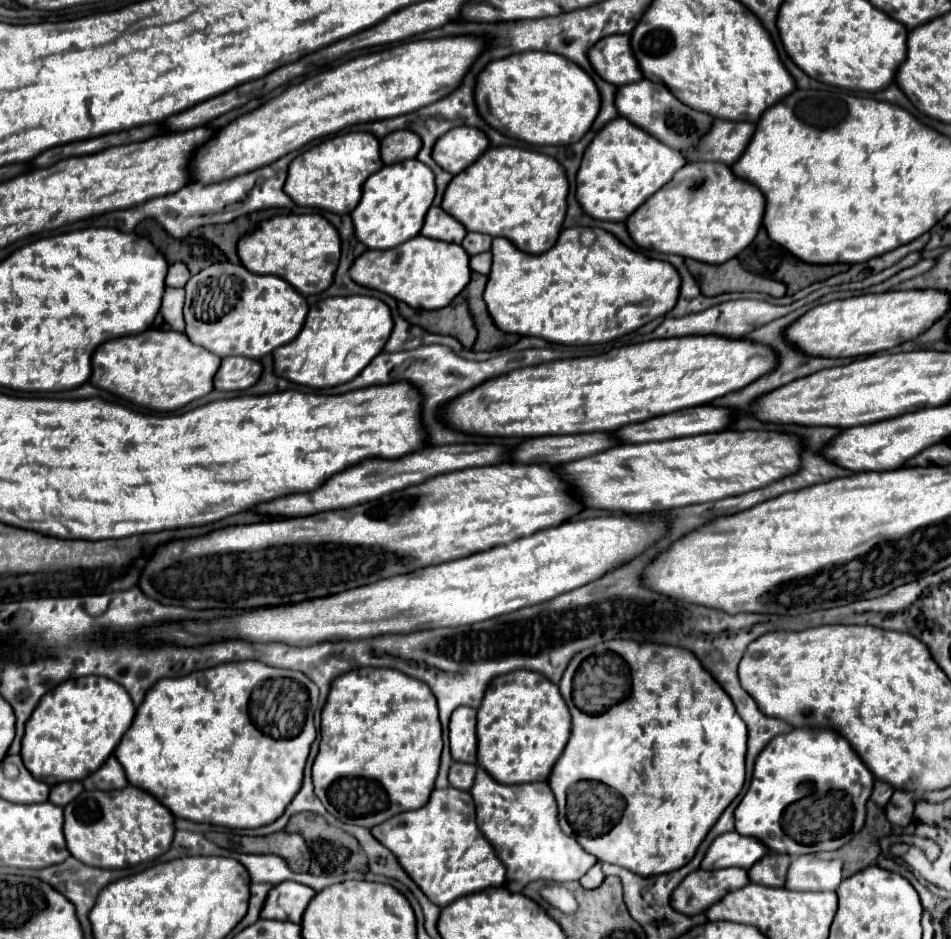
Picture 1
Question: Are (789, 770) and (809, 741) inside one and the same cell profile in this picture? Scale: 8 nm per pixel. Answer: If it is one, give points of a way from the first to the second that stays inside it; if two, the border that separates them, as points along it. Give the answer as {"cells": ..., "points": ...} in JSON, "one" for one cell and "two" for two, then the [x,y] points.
{"cells":"one","points":[[797,771],[799,752]]}

